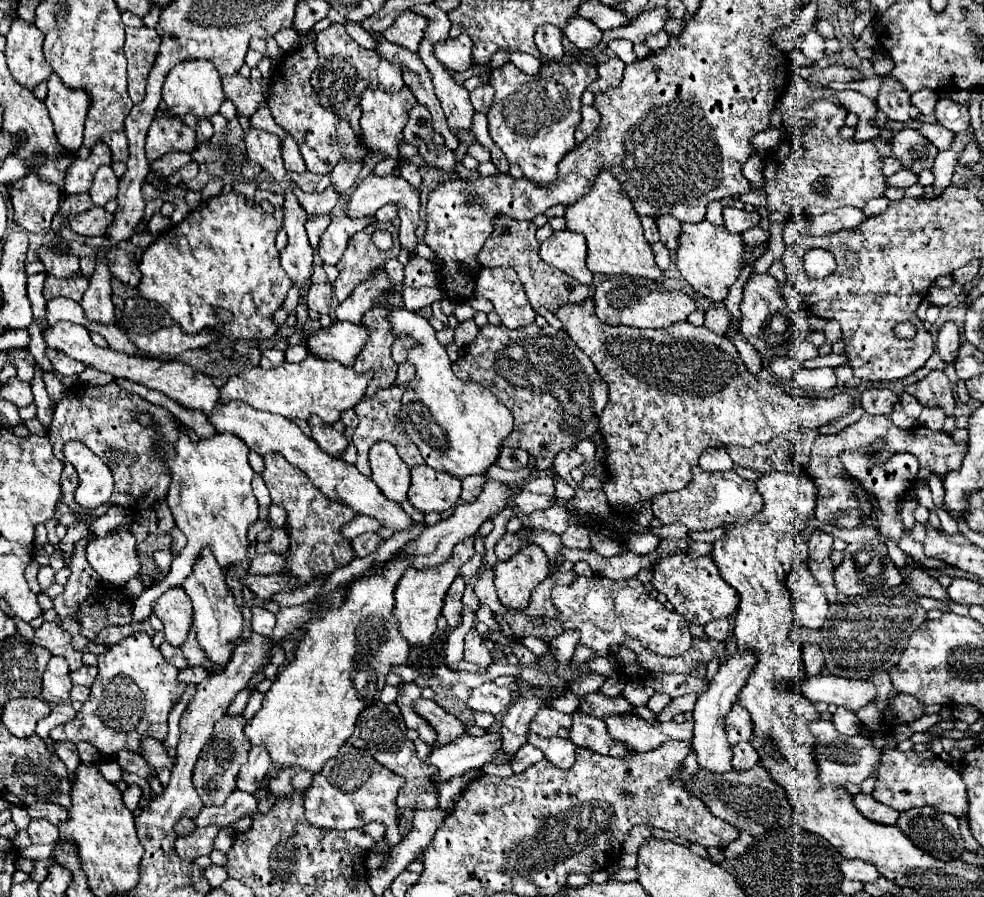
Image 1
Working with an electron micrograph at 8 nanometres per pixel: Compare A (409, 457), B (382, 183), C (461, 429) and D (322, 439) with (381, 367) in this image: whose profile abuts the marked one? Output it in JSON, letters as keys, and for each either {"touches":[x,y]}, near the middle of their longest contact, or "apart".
{"A":{"touches":[377,391]},"B":"apart","C":{"touches":[386,318]},"D":"apart"}

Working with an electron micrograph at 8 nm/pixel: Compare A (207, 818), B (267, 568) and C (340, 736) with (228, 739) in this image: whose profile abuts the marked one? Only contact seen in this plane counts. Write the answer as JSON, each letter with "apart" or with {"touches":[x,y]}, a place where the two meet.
{"A":{"touches":[222,803]},"B":"apart","C":{"touches":[244,734]}}

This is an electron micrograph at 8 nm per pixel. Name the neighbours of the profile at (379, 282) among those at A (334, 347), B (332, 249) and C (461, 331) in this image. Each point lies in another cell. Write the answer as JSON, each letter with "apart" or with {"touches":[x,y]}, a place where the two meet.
{"A":{"touches":[348,321]},"B":"apart","C":"apart"}

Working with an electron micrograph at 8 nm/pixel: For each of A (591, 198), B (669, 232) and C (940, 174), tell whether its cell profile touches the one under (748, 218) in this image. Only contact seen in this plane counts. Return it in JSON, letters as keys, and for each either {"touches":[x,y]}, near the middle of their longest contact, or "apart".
{"A":"apart","B":"apart","C":"apart"}

